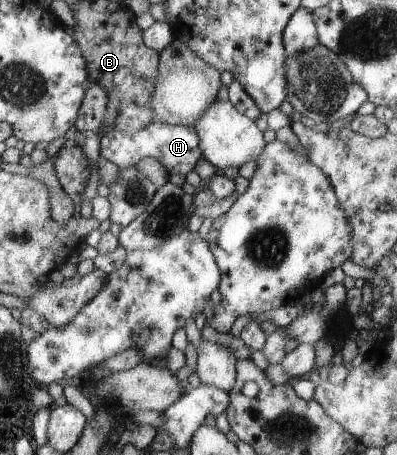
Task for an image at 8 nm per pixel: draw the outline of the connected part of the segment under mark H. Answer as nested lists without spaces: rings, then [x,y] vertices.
[[[154,120],[147,127],[139,129],[132,135],[120,132],[120,130],[104,129],[101,131],[100,137],[100,158],[114,162],[120,170],[134,167],[142,158],[156,158],[170,175],[182,174],[184,176],[194,170],[196,162],[203,157],[199,147],[198,133],[194,127],[184,125],[169,125]]]

